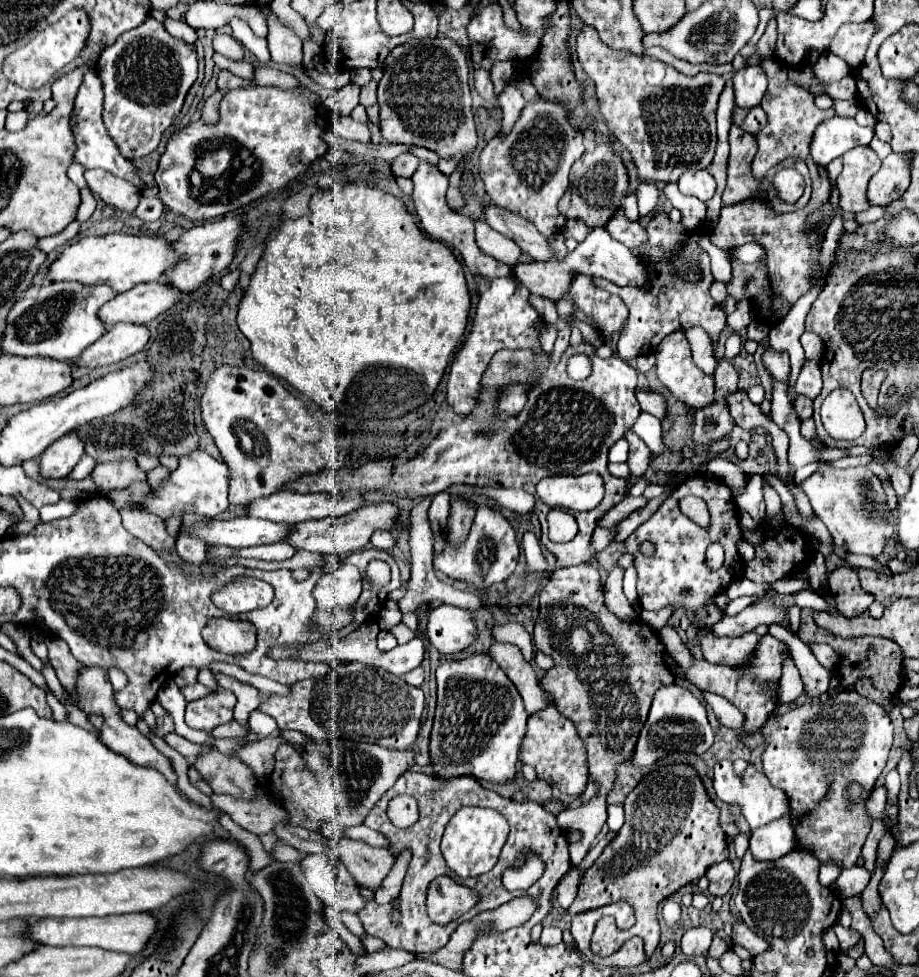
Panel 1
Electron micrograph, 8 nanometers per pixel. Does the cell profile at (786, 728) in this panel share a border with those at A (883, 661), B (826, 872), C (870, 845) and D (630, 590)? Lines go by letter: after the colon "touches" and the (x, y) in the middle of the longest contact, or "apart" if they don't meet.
A: touches (863, 697)
B: touches (833, 862)
C: touches (865, 839)
D: apart

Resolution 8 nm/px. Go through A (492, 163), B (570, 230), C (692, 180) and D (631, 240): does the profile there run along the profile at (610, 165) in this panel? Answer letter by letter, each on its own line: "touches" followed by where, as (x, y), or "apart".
A: touches (567, 187)
B: touches (580, 219)
C: apart
D: touches (612, 215)

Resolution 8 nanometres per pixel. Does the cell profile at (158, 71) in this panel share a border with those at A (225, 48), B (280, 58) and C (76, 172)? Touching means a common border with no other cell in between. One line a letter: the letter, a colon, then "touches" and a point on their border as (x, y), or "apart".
A: apart
B: apart
C: apart

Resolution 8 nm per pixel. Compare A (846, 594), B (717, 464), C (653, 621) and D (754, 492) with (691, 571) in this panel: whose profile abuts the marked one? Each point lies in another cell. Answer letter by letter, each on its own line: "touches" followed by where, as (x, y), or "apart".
A: apart
B: touches (725, 484)
C: touches (658, 610)
D: touches (736, 506)

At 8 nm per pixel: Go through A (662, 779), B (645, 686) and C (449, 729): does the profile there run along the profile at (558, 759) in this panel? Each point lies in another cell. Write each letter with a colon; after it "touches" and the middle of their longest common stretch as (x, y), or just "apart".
A: apart
B: touches (576, 734)
C: touches (522, 739)

